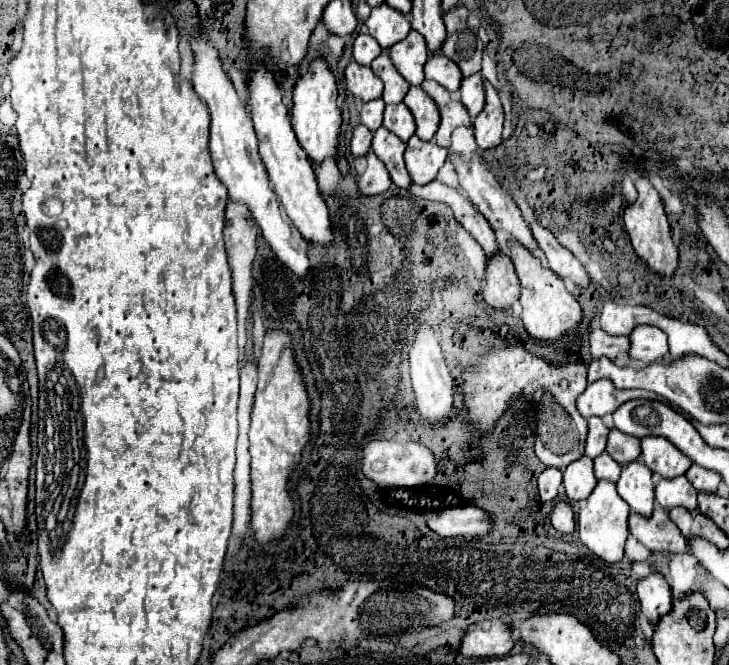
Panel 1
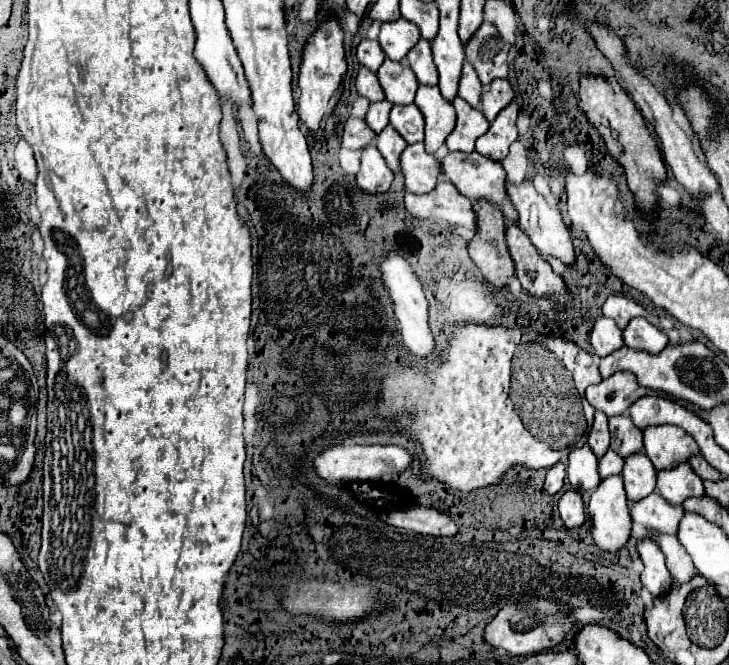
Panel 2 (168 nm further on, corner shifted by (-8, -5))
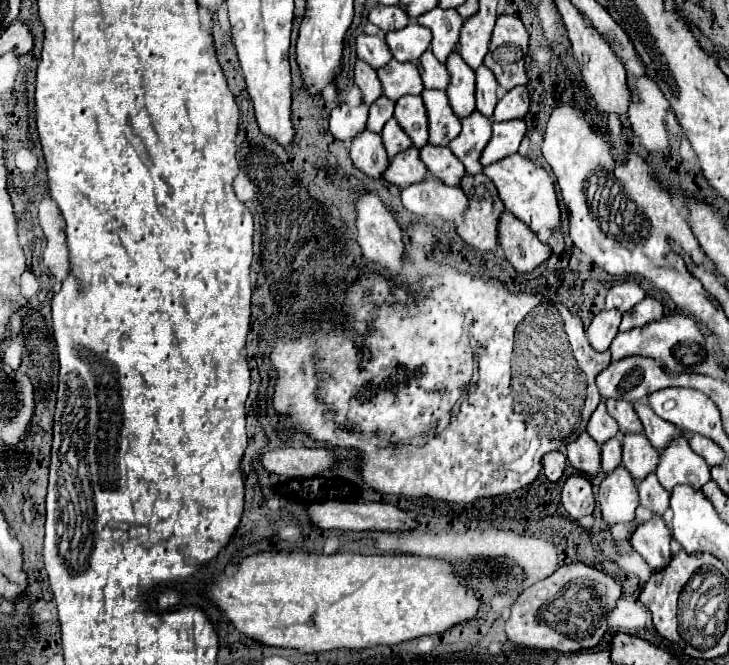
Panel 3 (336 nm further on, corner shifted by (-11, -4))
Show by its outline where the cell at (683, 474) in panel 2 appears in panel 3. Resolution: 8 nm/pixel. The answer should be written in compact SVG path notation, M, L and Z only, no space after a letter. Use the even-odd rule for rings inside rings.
M678 438L662 452L656 476L668 492L676 486L692 486L694 490L700 490L710 480L710 468L704 458L688 446L686 438Z

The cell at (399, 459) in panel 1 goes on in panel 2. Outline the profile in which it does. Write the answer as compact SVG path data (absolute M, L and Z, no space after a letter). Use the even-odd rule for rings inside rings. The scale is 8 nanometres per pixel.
M337 445L337 447L329 447L325 451L321 451L315 459L313 459L313 471L325 479L327 483L337 483L337 481L369 481L369 479L387 479L393 473L401 473L405 469L411 467L411 455L397 447L397 445L353 445L353 447L345 447L345 445Z

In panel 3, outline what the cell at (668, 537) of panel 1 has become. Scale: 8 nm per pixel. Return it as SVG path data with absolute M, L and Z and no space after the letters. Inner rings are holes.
M650 474L648 478L644 478L644 482L638 484L638 496L640 506L652 510L654 516L662 516L670 506L670 494L660 486L656 474Z

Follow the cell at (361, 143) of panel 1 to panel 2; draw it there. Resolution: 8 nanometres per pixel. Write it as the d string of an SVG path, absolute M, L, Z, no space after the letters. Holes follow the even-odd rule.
M349 117L345 121L345 127L343 127L341 147L345 147L345 149L363 149L365 145L369 145L373 141L373 137L375 137L375 133L369 129L365 119Z

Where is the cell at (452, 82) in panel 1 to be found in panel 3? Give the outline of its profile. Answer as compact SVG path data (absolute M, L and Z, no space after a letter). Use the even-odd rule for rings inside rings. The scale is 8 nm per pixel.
M480 66L480 70L476 70L476 108L488 118L492 116L492 110L498 102L496 88L498 82L494 74L486 66Z

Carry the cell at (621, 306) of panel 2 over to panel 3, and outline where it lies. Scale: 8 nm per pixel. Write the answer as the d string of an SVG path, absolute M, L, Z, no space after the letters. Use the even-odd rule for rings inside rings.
M622 282L618 286L614 286L608 296L606 296L606 310L620 310L622 314L632 310L636 304L640 304L644 300L644 290L636 284L636 282Z

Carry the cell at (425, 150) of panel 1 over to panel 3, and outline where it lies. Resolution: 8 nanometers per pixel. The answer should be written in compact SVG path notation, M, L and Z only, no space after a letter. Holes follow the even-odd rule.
M410 146L408 150L396 154L390 160L390 168L384 174L386 182L392 182L392 184L396 184L400 188L422 182L426 178L428 178L428 168L420 160L420 150L416 146Z

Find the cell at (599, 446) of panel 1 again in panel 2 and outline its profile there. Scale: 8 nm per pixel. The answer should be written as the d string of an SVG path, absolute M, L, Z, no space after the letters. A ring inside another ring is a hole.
M595 411L595 423L589 433L589 445L597 457L603 457L609 449L609 427L607 427L607 415L601 411Z

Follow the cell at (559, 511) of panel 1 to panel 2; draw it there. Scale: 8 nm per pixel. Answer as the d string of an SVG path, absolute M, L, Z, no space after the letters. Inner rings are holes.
M565 491L563 497L559 499L559 513L567 529L581 527L585 521L585 507L583 507L583 497L579 491Z

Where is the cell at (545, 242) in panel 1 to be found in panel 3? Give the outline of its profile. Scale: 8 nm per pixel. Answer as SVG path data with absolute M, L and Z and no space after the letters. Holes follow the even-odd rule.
M512 154L504 160L486 166L482 174L486 174L496 184L498 196L504 202L506 210L512 212L518 220L522 220L534 234L538 234L542 228L550 232L560 228L560 208L554 192L554 182L544 168L534 166L532 160L522 158L520 154Z

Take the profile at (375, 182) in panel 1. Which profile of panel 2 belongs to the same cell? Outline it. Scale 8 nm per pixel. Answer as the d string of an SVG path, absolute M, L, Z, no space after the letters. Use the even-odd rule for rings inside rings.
M373 143L365 145L361 151L361 169L357 173L357 185L367 193L385 193L389 191L395 175L387 167L385 159Z

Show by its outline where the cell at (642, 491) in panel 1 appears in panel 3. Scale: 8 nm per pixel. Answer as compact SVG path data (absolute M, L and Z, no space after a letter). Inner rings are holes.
M628 434L628 438L622 440L622 464L632 474L636 484L656 470L658 460L660 454L644 434Z

